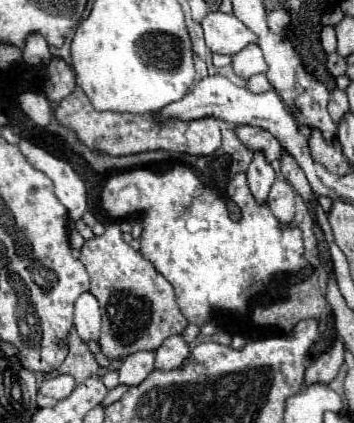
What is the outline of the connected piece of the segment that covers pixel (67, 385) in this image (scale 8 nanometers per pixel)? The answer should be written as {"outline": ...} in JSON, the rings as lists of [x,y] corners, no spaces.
{"outline":[[[65,374],[65,376],[57,376],[57,378],[49,378],[49,380],[43,380],[39,384],[39,394],[43,396],[51,396],[55,400],[63,400],[67,398],[75,388],[75,380],[73,376]]]}

